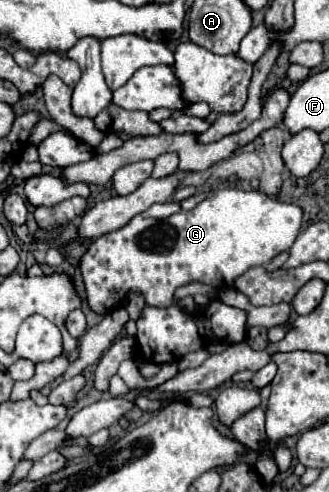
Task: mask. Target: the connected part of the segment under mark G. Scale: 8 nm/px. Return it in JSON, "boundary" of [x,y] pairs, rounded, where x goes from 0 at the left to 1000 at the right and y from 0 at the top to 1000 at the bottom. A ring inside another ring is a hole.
{"boundary":[[[666,384],[611,400],[605,413],[562,425],[556,413],[465,417],[453,429],[410,437],[380,461],[289,486],[246,526],[246,559],[264,591],[271,624],[289,636],[331,636],[380,616],[392,591],[441,600],[453,620],[514,624],[538,583],[574,571],[611,571],[653,587],[702,583],[720,559],[739,559],[757,543],[805,539],[854,510],[872,510],[921,457],[921,429],[891,413],[824,404],[793,388]]]}

